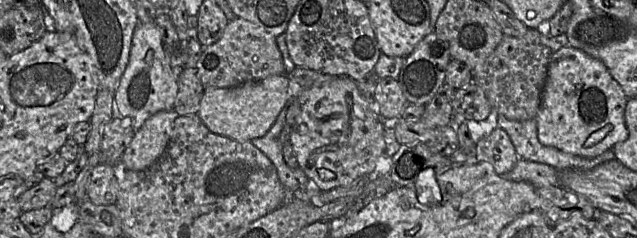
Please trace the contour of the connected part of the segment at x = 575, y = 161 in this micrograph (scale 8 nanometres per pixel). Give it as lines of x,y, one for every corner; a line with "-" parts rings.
492,109
486,125
498,127
507,132
519,159
549,165
558,171
591,170
615,159
613,149
594,158
584,158
544,146
538,140
535,119
509,120

